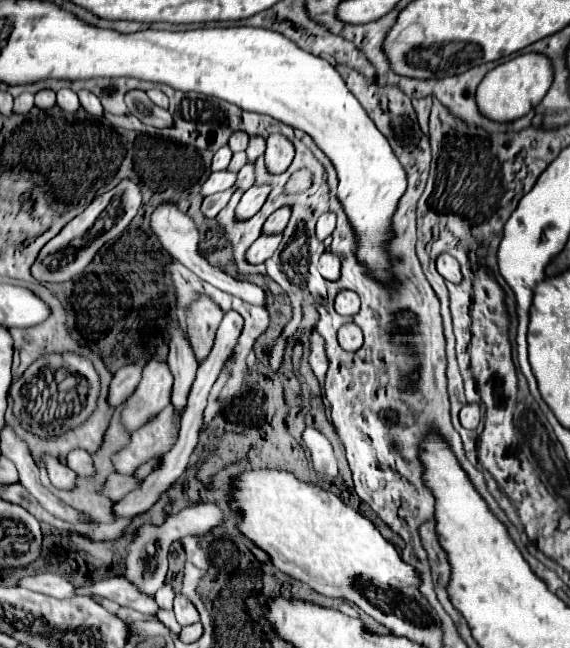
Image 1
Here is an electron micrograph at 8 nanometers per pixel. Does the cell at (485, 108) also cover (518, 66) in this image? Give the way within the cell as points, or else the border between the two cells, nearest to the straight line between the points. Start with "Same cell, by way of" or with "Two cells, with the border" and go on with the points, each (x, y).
Same cell, by way of (495, 86)

